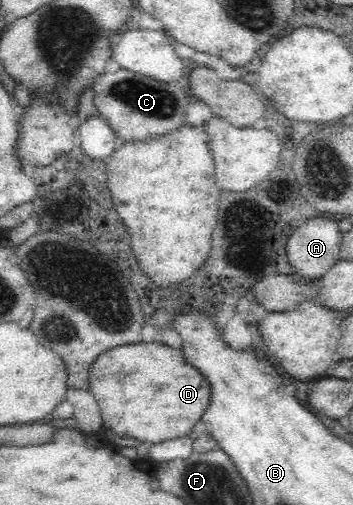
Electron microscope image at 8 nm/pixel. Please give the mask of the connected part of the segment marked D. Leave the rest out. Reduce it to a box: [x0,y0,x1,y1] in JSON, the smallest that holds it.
[88,342,211,445]

